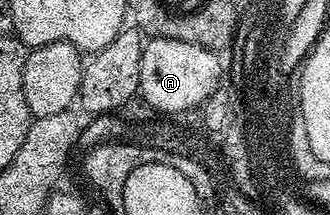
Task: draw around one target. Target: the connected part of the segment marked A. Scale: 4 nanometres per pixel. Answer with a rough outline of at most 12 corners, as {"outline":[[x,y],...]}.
{"outline":[[182,39],[142,53],[140,86],[181,113],[222,85],[222,58]]}

